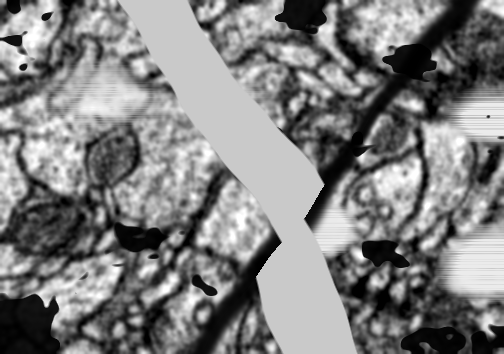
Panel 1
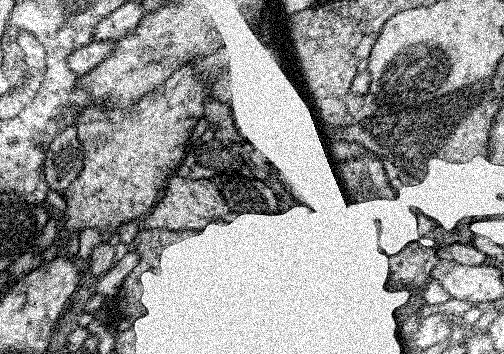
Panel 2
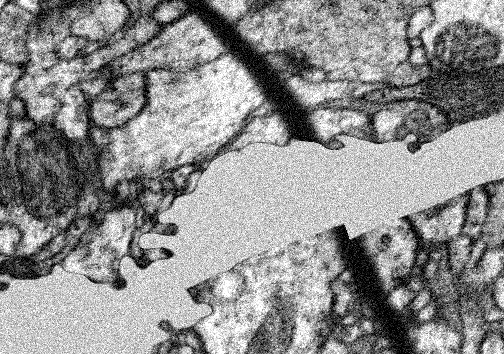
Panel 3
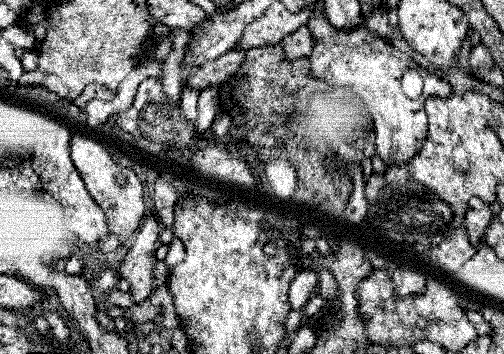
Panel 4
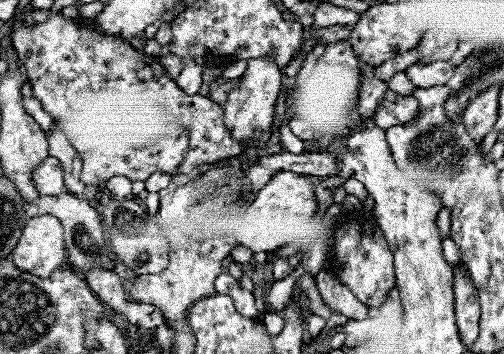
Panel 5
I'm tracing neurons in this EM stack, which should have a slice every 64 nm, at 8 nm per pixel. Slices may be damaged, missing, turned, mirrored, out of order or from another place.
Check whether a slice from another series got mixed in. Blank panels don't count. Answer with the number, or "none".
5

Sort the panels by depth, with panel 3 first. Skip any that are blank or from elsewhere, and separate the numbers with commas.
3, 2, 1, 4

